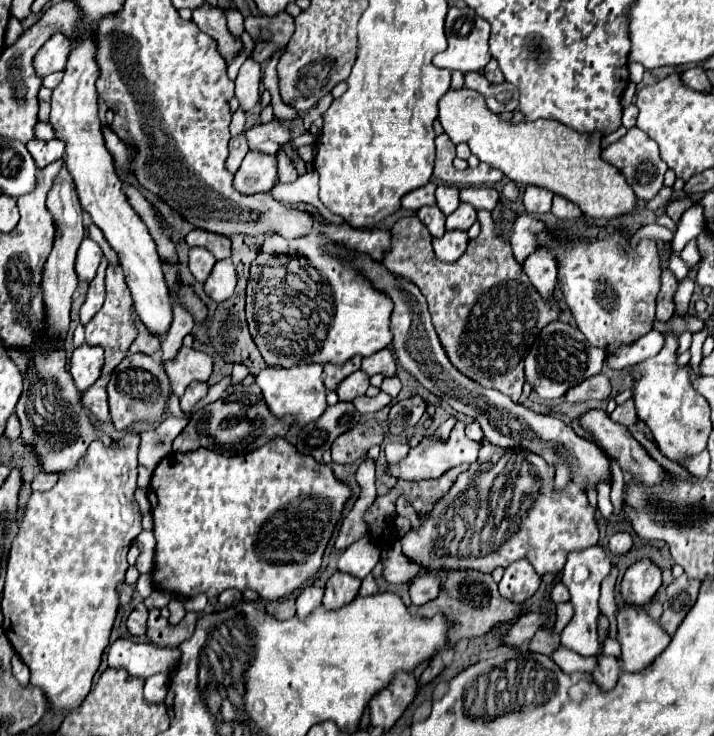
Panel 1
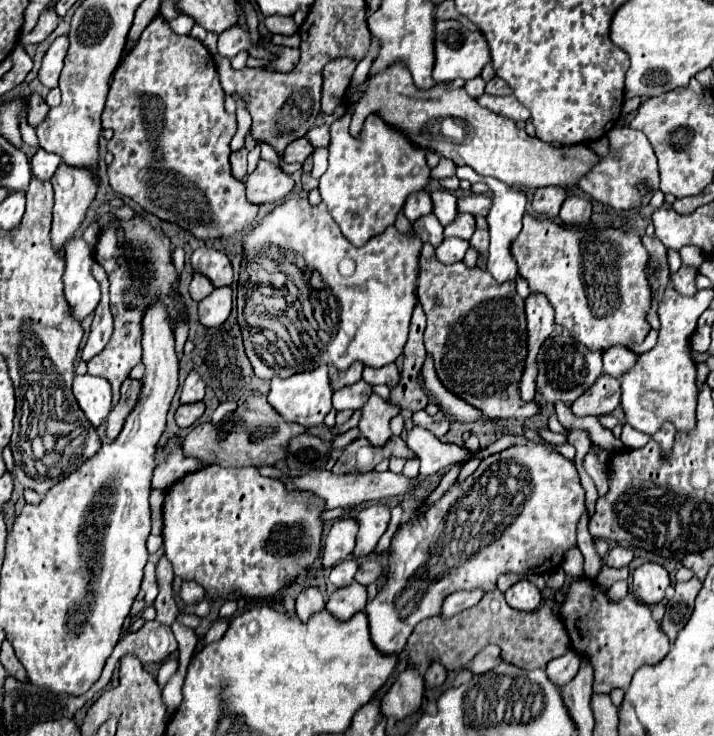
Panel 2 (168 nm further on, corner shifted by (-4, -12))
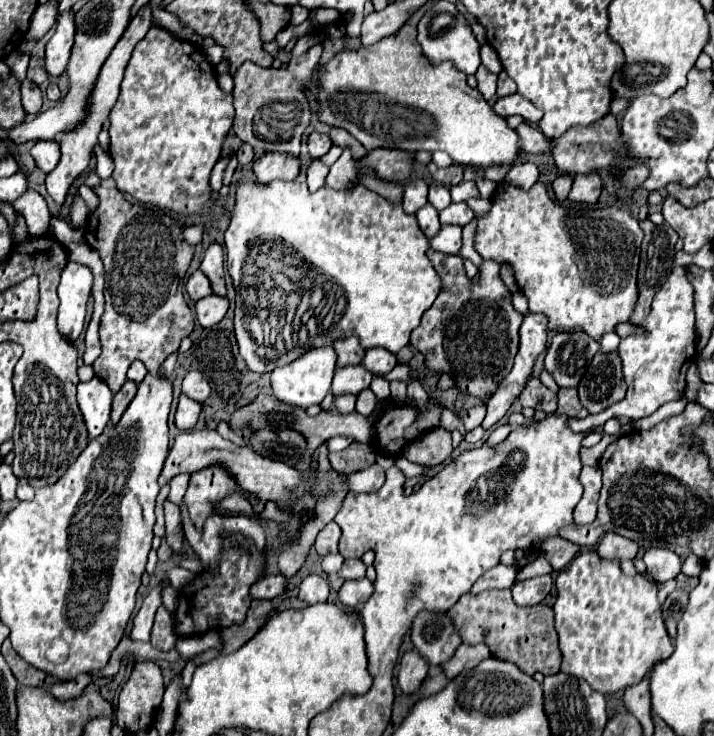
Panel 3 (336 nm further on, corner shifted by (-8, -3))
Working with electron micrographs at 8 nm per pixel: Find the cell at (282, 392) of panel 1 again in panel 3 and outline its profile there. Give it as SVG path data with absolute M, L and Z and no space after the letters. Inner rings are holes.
M332 347L312 349L306 355L302 355L300 359L292 361L290 365L276 367L272 371L272 393L280 401L302 407L302 409L308 409L310 405L320 405L332 387L334 369L336 369L336 353Z

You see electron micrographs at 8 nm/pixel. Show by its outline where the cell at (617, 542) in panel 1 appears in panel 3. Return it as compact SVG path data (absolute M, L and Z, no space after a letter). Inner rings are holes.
M604 535L604 539L598 545L598 553L604 559L610 561L624 561L624 559L634 559L638 553L638 545L632 539L624 539L620 535Z

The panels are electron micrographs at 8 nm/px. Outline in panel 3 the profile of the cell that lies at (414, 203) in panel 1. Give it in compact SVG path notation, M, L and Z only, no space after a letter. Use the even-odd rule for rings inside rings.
M418 179L418 181L406 183L406 187L404 187L404 201L402 201L404 211L406 213L416 213L426 203L428 203L428 185L426 185L426 181Z

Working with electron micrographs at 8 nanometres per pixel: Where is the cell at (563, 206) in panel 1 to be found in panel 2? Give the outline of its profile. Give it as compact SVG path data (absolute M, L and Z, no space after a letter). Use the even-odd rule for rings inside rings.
M570 194L560 210L560 220L564 224L584 224L590 220L592 212L592 202L586 196L580 194Z

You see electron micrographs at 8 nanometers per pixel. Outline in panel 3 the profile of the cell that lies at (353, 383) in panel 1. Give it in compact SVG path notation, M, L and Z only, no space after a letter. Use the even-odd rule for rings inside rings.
M362 365L336 369L334 381L332 381L332 393L334 393L336 397L346 395L346 393L358 395L360 391L364 391L366 387L370 387L372 377L374 377L374 375L372 375L370 371L366 371Z

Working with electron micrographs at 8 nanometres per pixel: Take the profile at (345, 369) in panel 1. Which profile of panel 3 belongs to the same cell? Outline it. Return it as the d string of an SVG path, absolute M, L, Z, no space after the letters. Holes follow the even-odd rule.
M340 339L334 343L334 351L338 355L338 367L350 367L350 365L360 365L364 359L364 349L360 347L358 339Z

